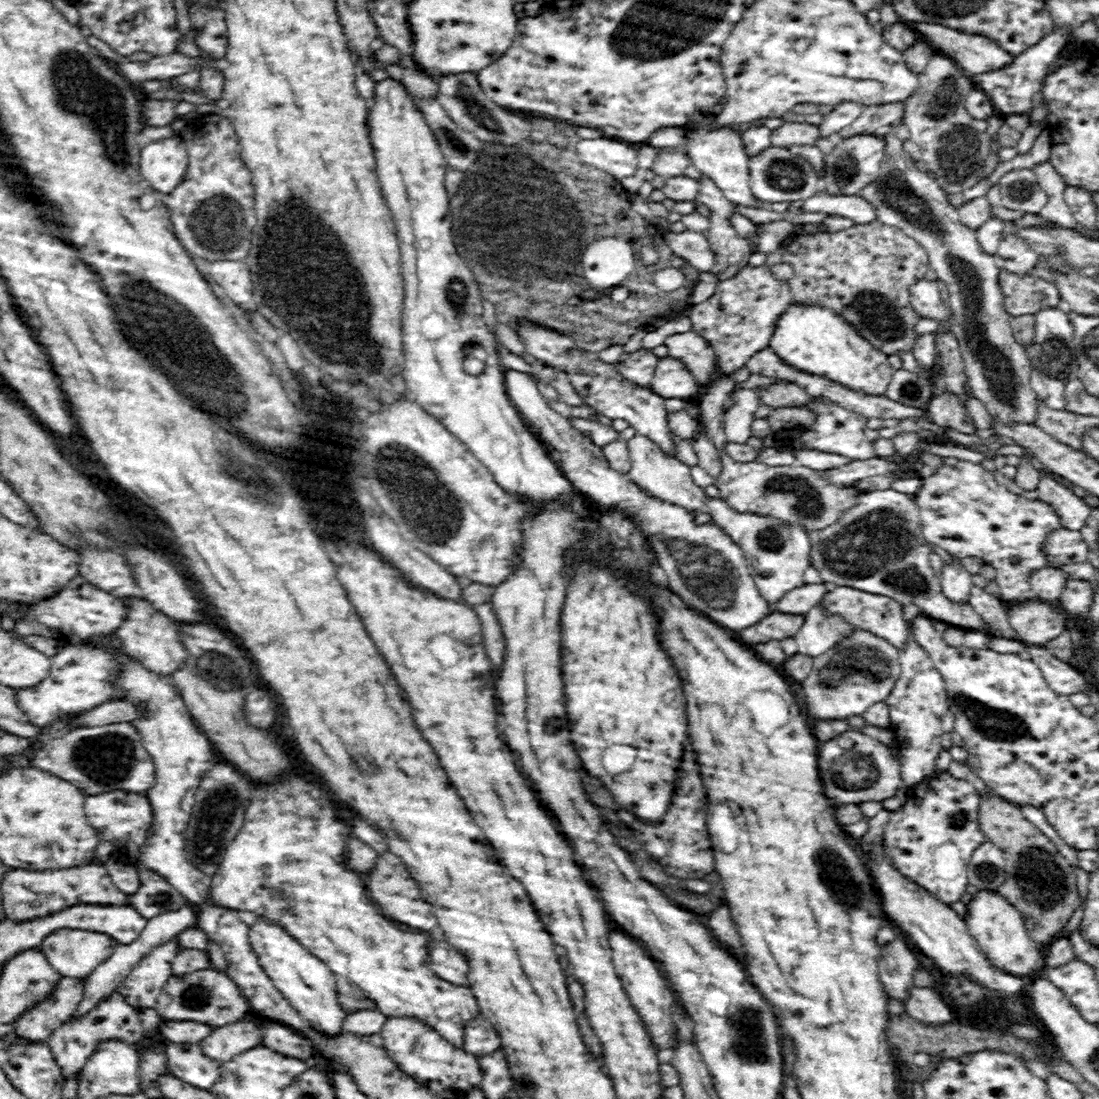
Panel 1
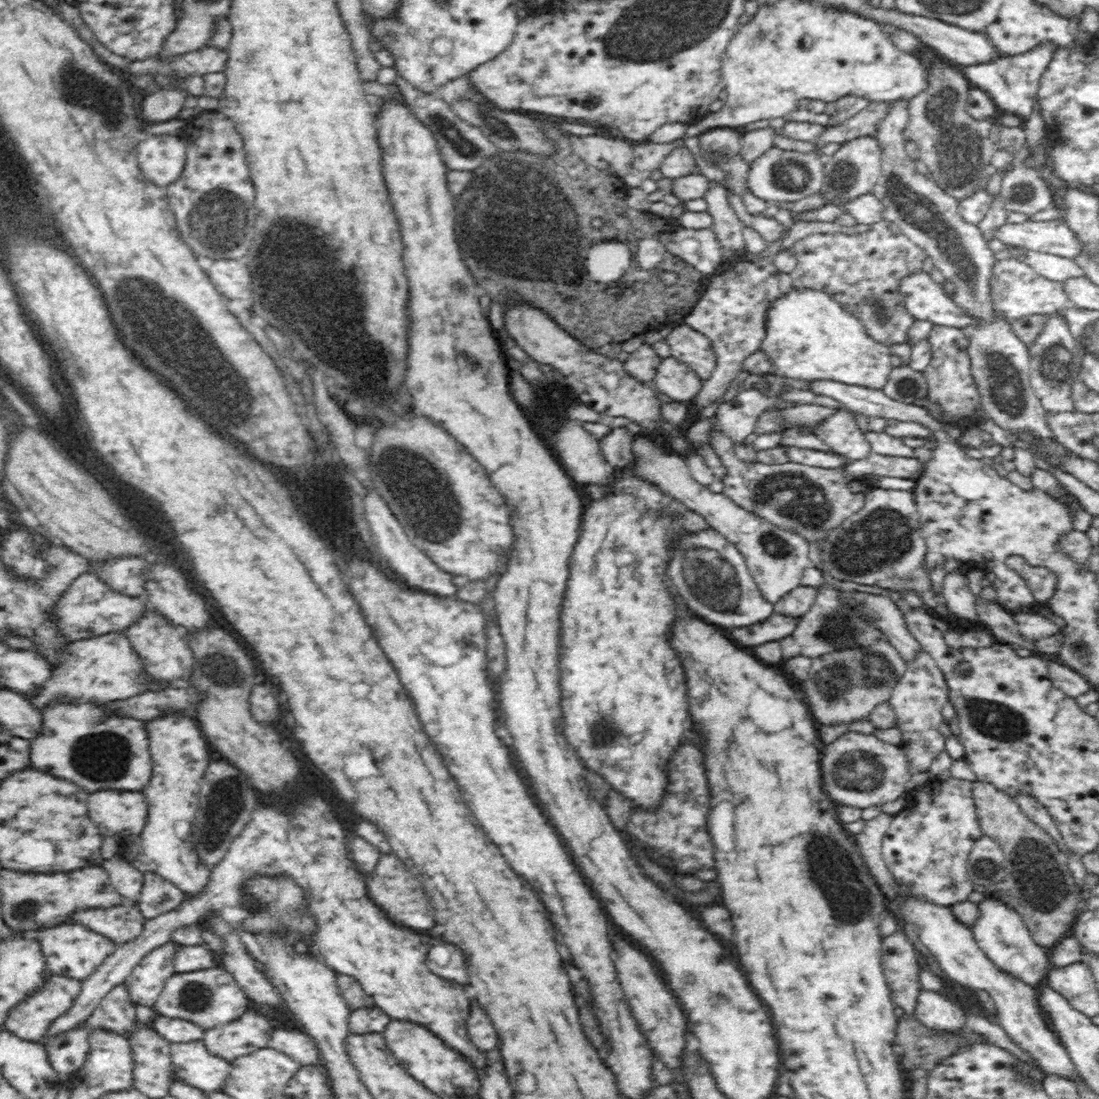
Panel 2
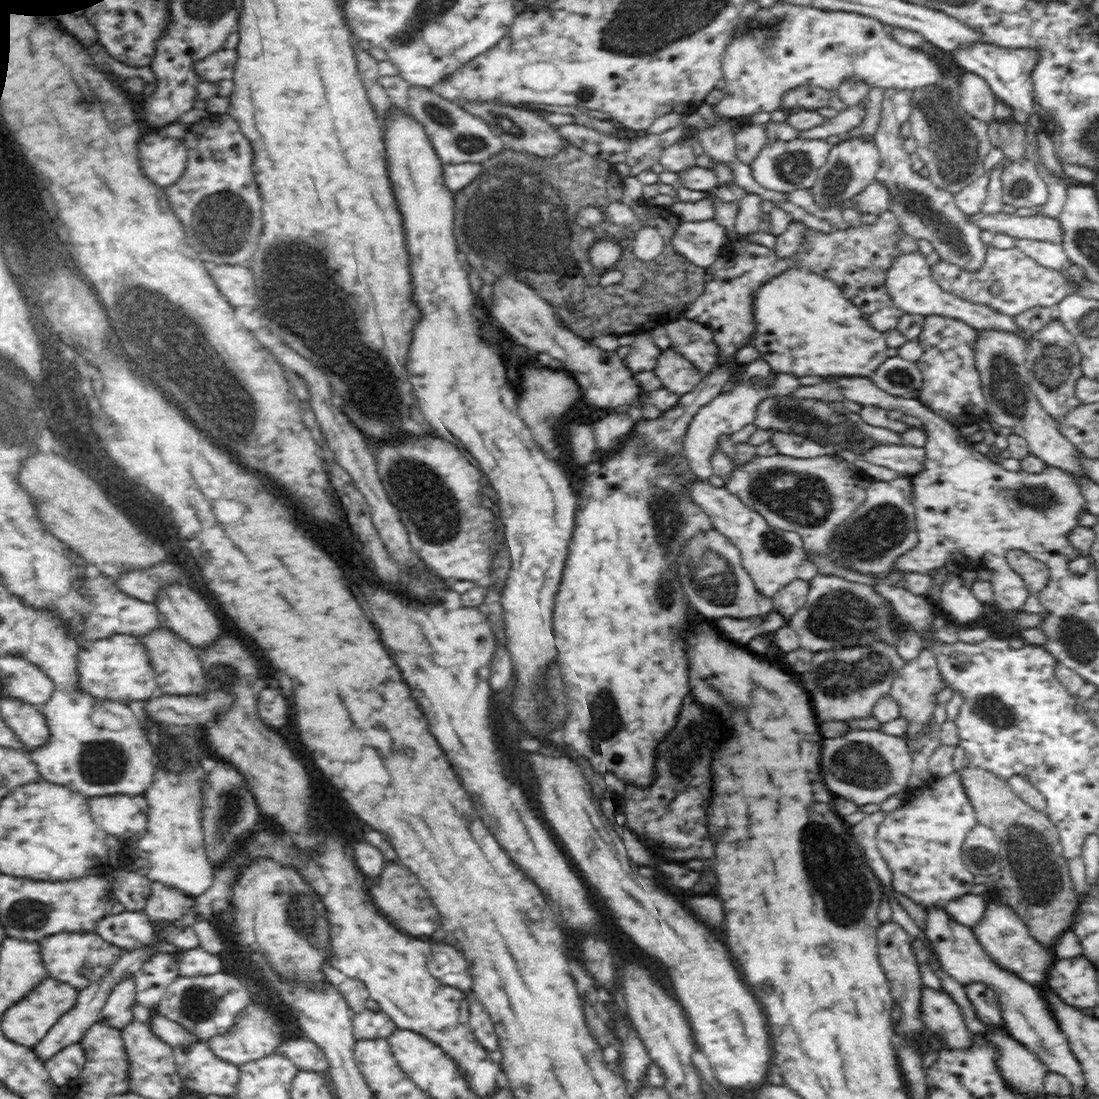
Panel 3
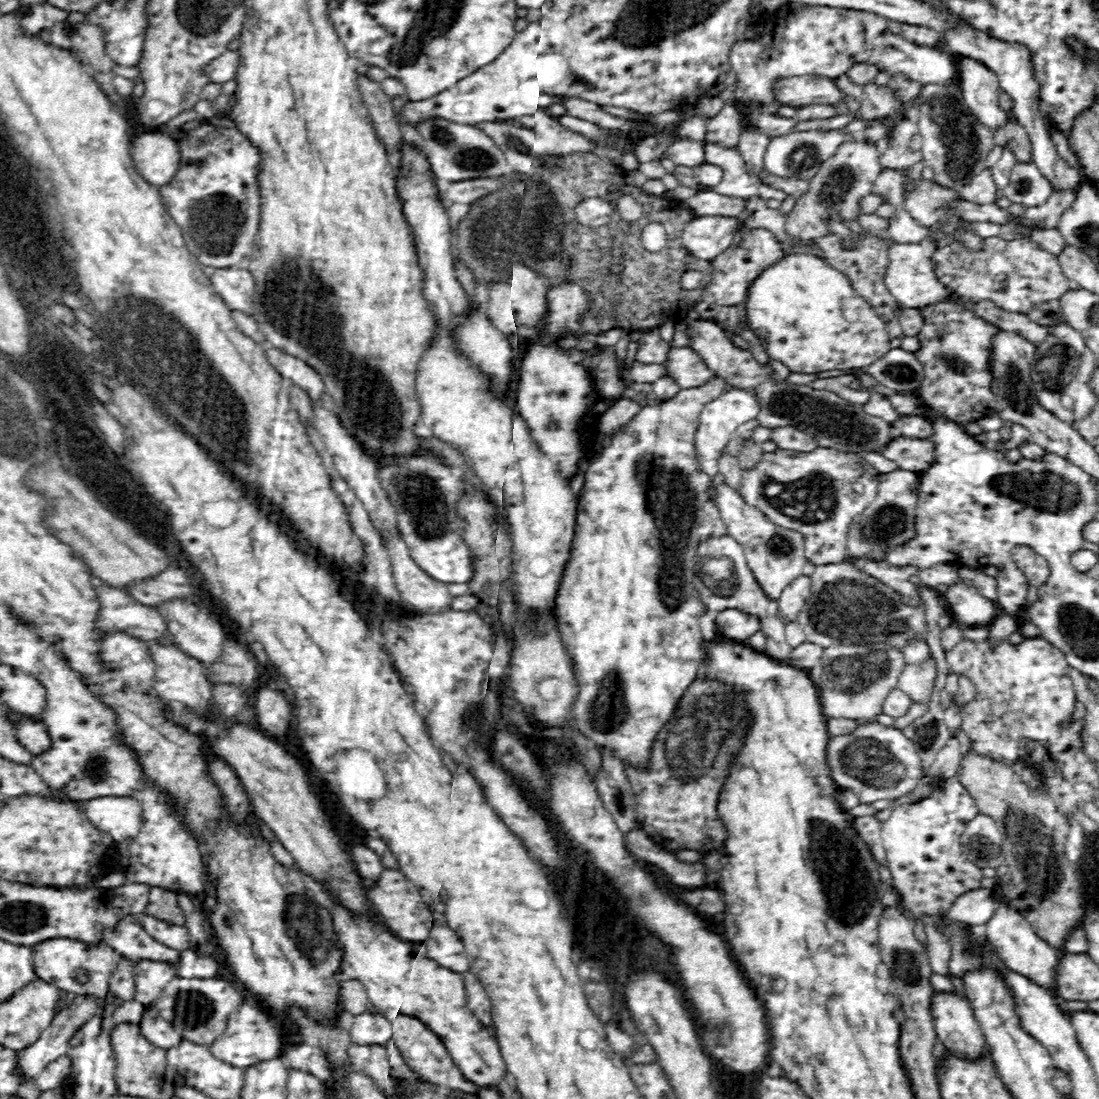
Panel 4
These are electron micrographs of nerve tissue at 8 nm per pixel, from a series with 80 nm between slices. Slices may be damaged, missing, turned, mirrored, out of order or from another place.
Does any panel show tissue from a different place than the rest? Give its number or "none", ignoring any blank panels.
none

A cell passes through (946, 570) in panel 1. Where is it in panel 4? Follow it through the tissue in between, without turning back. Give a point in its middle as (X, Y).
(964, 601)

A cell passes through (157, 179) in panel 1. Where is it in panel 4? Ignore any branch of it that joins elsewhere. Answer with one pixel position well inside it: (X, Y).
(157, 158)

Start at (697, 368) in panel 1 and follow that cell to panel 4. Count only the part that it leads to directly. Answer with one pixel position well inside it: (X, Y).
(835, 423)

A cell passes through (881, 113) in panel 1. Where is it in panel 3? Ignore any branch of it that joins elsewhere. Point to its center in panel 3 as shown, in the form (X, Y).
(845, 121)

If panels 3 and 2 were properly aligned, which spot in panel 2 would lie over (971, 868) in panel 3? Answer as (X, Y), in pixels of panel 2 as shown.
(974, 875)

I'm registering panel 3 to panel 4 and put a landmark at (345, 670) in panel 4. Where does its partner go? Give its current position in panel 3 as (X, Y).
(350, 666)

